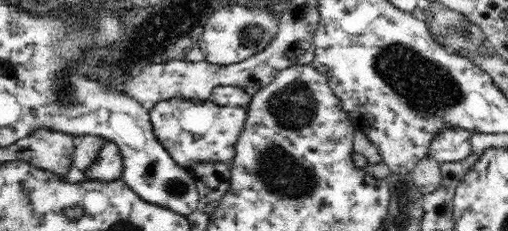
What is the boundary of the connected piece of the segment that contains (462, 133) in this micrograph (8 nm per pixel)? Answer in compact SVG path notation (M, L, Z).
M451 125L442 128L432 139L429 156L439 163L464 160L471 152L473 133Z

